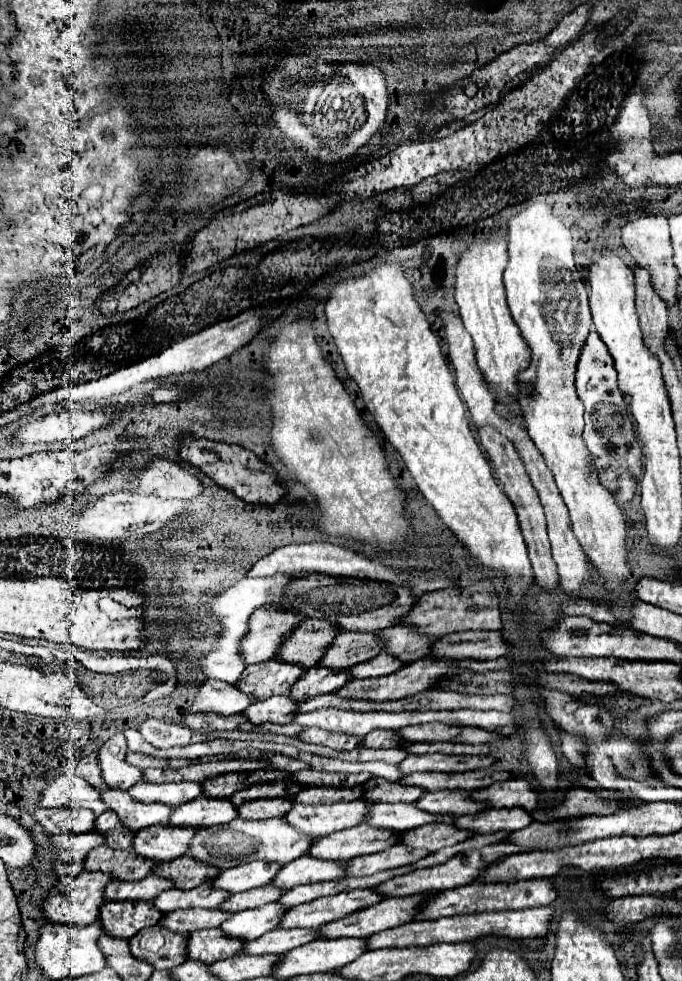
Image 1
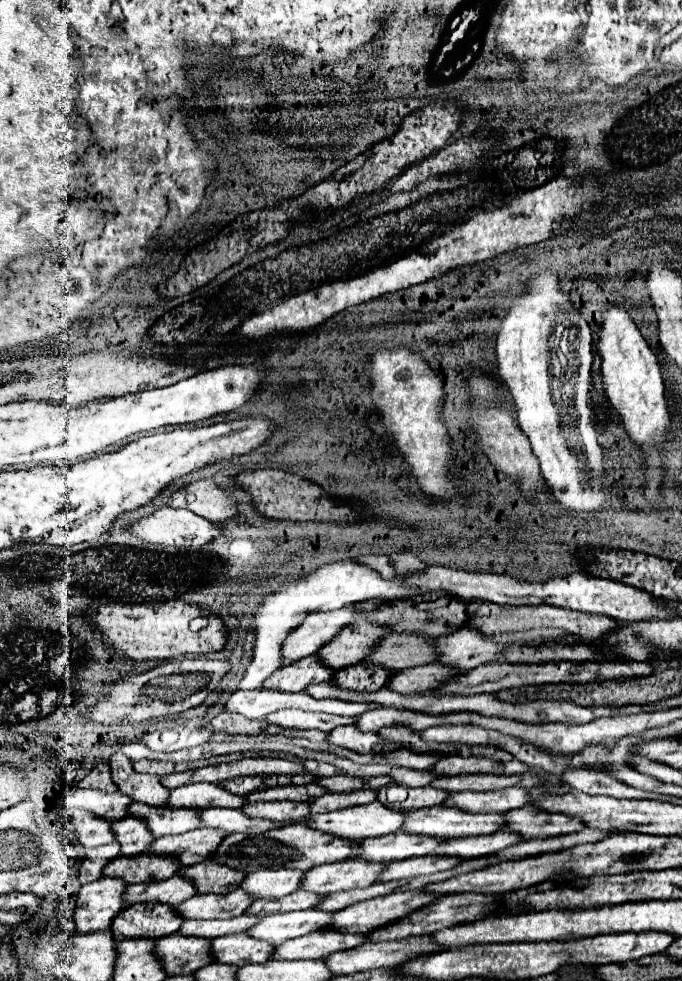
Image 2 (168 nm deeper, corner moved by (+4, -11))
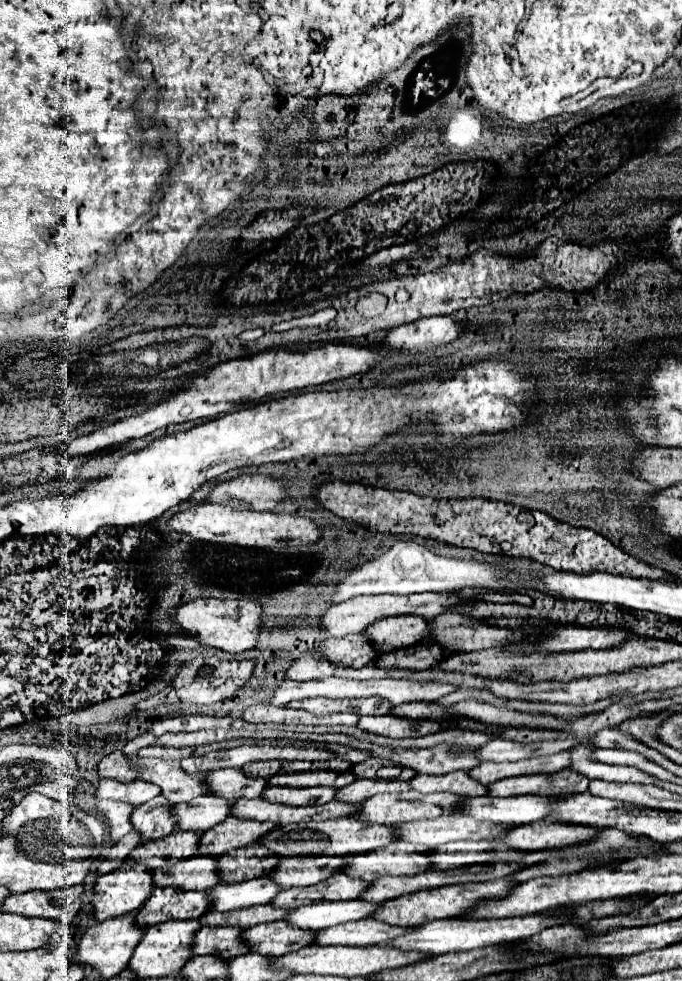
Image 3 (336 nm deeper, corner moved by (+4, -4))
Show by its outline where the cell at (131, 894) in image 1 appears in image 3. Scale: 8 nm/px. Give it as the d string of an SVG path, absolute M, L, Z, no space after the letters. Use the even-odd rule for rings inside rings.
M216 855L190 857L184 861L178 861L176 865L154 871L156 887L174 887L182 891L194 891L194 889L206 891L206 889L212 889L216 883L220 883Z

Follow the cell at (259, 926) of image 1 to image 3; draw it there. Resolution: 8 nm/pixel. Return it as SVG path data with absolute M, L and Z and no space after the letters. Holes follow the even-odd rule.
M320 901L314 905L304 905L298 909L292 909L286 917L288 923L300 927L300 929L328 929L340 923L358 921L372 917L376 913L378 905L370 905L368 901Z

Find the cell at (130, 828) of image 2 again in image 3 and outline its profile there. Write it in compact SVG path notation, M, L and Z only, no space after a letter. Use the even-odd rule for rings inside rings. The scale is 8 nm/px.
M162 795L136 807L136 811L132 813L132 825L136 831L142 833L142 841L166 837L176 829L174 815L170 813L172 807L174 803L166 801L166 797Z

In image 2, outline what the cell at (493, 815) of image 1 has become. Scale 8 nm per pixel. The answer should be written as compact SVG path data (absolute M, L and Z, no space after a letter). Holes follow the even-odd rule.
M534 806L516 808L512 812L506 812L504 818L506 818L504 828L520 834L524 840L562 836L570 832L580 832L584 828L582 820L568 818L564 814L548 814L548 812L536 810Z

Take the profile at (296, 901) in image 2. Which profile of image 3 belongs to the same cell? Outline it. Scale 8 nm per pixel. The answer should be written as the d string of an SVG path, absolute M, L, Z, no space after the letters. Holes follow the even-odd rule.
M336 873L328 881L306 887L304 891L310 891L310 893L318 891L328 901L350 901L350 899L360 899L360 895L368 887L370 887L370 883L366 883L366 881L358 881L354 877L346 877L344 873Z

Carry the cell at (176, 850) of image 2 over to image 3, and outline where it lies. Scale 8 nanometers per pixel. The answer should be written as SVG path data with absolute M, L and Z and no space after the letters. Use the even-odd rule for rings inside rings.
M228 817L222 825L216 825L214 829L208 829L202 835L200 853L226 855L232 849L240 849L260 841L276 827L278 823L270 823L270 821L250 821L250 819Z

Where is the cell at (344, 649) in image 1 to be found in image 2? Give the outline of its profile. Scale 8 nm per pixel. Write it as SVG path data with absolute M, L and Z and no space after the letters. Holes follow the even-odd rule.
M390 632L390 636L386 636L384 640L380 640L380 642L378 642L378 648L374 648L374 652L372 652L370 656L366 656L366 660L362 660L362 662L382 664L382 668L390 668L390 670L394 672L394 670L402 670L402 668L412 668L412 666L420 666L420 664L430 664L432 660L434 660L434 652L432 652L432 648L430 648L430 642L428 642L424 636L420 636L420 634L408 634L408 632L402 632L402 634Z

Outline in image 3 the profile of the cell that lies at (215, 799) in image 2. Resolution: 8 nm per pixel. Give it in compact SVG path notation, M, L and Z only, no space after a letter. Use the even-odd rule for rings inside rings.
M218 769L208 775L210 787L214 795L226 799L240 799L240 797L260 797L266 787L268 779L262 777L248 777L242 769Z

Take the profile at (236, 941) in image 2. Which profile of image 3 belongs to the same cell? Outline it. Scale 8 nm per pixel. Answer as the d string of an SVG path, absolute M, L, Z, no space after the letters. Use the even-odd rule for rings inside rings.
M274 921L274 923L254 925L246 929L242 937L248 941L250 951L270 957L280 957L310 945L310 941L314 941L314 931L298 929L288 921Z

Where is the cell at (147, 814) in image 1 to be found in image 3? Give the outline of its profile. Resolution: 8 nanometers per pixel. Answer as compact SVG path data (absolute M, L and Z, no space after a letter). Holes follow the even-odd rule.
M218 795L198 797L198 805L176 805L174 815L178 817L178 829L206 831L212 825L226 821L232 815L236 799L224 799Z

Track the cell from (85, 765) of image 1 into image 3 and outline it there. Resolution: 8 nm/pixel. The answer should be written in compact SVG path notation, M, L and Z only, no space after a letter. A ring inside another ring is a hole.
M114 751L108 757L104 757L98 765L98 773L100 777L110 777L116 781L134 781L138 779L138 769L134 769L134 765L130 765L128 755L124 755L122 751Z

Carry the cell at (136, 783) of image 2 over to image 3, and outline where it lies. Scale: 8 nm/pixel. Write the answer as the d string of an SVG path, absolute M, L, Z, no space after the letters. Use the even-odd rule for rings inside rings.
M132 755L130 761L140 771L138 779L160 785L162 795L172 803L186 803L194 797L210 793L210 787L206 783L208 773L186 773L180 763L164 759L140 759Z

